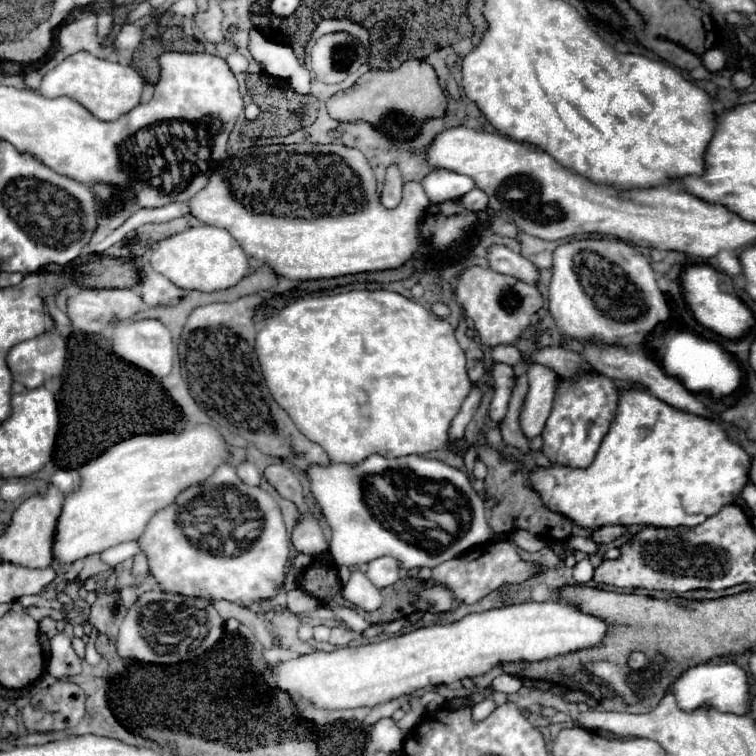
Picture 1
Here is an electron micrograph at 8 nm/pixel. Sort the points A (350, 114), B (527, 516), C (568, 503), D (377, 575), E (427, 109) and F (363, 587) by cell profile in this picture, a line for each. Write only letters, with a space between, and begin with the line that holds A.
A E
B
C
D
F

